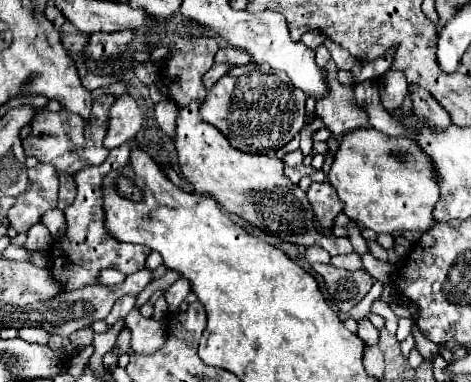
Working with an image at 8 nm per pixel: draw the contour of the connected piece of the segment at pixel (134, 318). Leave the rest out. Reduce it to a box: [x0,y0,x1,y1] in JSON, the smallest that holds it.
[125,306,167,354]

